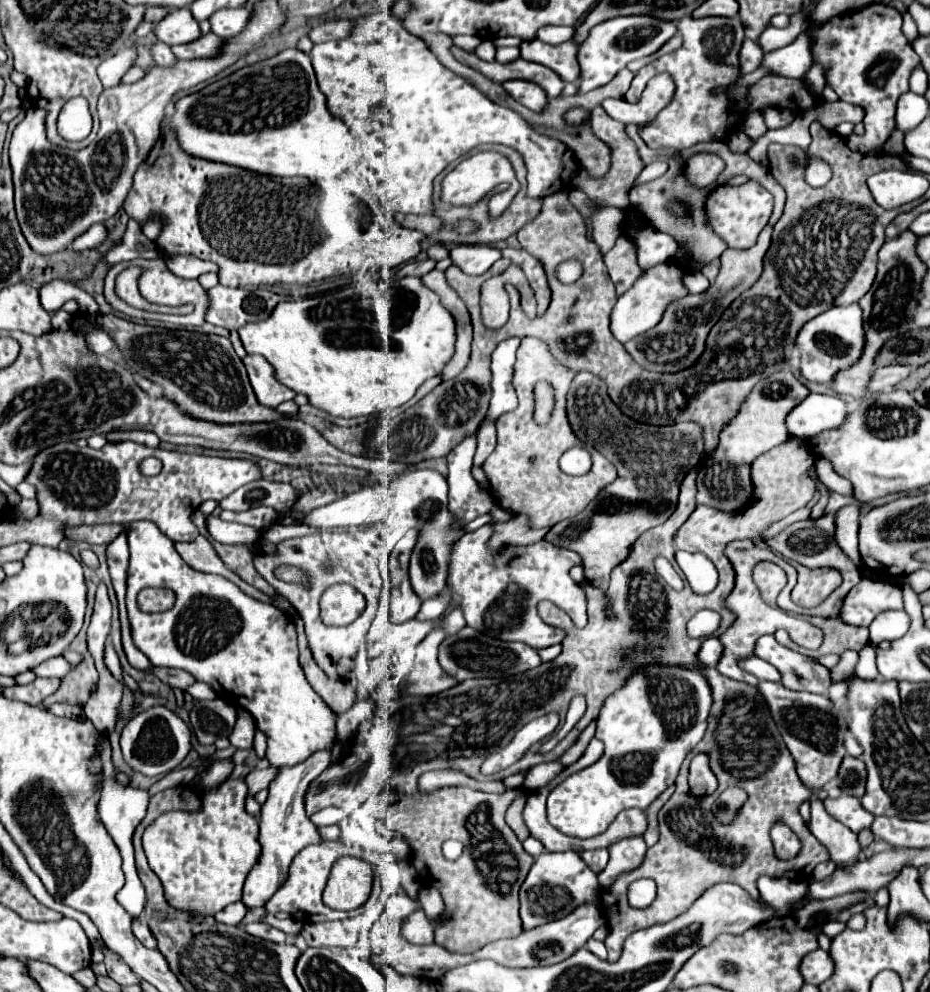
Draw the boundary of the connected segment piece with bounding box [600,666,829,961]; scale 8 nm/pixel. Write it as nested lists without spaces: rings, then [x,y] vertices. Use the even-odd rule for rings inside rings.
[[[706,667],[705,673],[713,687],[711,723],[707,725],[701,743],[685,759],[679,777],[675,781],[677,785],[675,793],[659,811],[659,841],[647,849],[647,855],[639,865],[639,869],[629,871],[627,875],[619,875],[619,879],[615,879],[615,883],[611,883],[607,891],[600,893],[600,906],[603,906],[603,915],[609,925],[609,935],[605,939],[605,947],[609,951],[607,961],[619,959],[623,941],[627,939],[629,933],[641,927],[649,927],[653,923],[665,923],[675,919],[677,915],[689,909],[689,905],[705,891],[705,887],[711,887],[721,881],[737,883],[755,901],[759,901],[761,899],[757,891],[759,877],[767,875],[767,877],[787,877],[793,881],[809,881],[813,869],[829,859],[827,849],[809,833],[799,813],[801,803],[809,801],[815,791],[811,791],[799,779],[795,771],[795,761],[791,759],[791,753],[781,741],[777,725],[771,719],[763,697],[759,695],[759,691],[755,695],[755,687],[727,679],[717,669]],[[721,717],[723,717],[725,733],[719,727]],[[745,727],[749,729],[749,735],[743,735]],[[745,739],[747,745],[741,743]],[[697,753],[709,755],[709,765],[719,781],[719,789],[711,797],[699,797],[699,799],[689,797],[689,785],[685,777],[689,771],[689,761]],[[733,785],[743,787],[749,793],[749,799],[741,807],[735,821],[723,827],[715,821],[711,813],[711,805],[721,791]],[[775,823],[787,823],[801,841],[799,855],[791,857],[789,861],[781,861],[775,857],[771,835],[769,835]],[[641,877],[649,877],[657,883],[657,897],[647,909],[633,909],[627,903],[627,887],[633,879],[641,879]]]

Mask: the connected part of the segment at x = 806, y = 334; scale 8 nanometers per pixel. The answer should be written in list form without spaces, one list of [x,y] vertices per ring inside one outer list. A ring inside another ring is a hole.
[[[851,303],[845,307],[831,307],[829,311],[813,317],[807,321],[799,335],[797,335],[797,347],[801,351],[801,375],[809,381],[825,383],[829,385],[833,375],[839,369],[849,367],[855,363],[863,349],[863,321],[861,321],[861,307],[859,303]]]

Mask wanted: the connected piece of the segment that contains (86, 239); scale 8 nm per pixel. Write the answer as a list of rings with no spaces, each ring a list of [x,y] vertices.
[[[101,223],[97,225],[91,225],[83,235],[79,235],[75,241],[73,241],[73,249],[91,249],[91,247],[97,247],[103,239],[105,239],[107,231]]]

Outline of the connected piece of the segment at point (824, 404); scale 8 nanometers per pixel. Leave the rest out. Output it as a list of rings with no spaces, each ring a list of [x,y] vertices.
[[[809,393],[803,403],[787,415],[787,431],[799,439],[807,439],[821,431],[839,427],[847,415],[847,403],[835,395]]]

